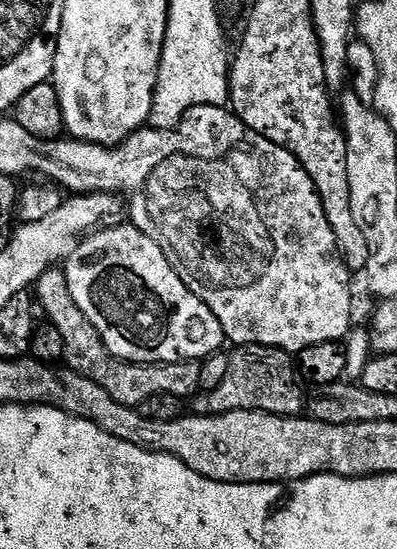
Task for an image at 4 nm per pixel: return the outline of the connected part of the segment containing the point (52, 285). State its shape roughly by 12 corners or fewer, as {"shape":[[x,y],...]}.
{"shape":[[46,270],[36,299],[64,341],[65,366],[112,401],[141,408],[168,393],[189,400],[201,362],[127,363],[93,332]]}

